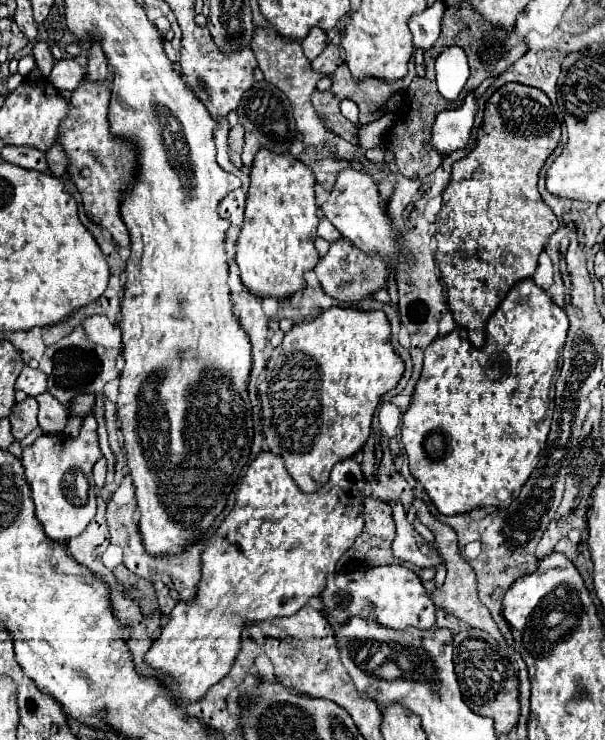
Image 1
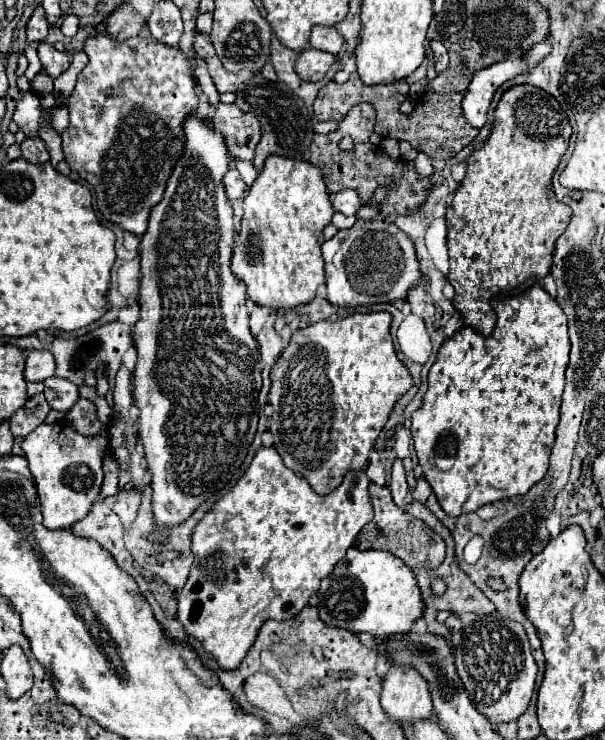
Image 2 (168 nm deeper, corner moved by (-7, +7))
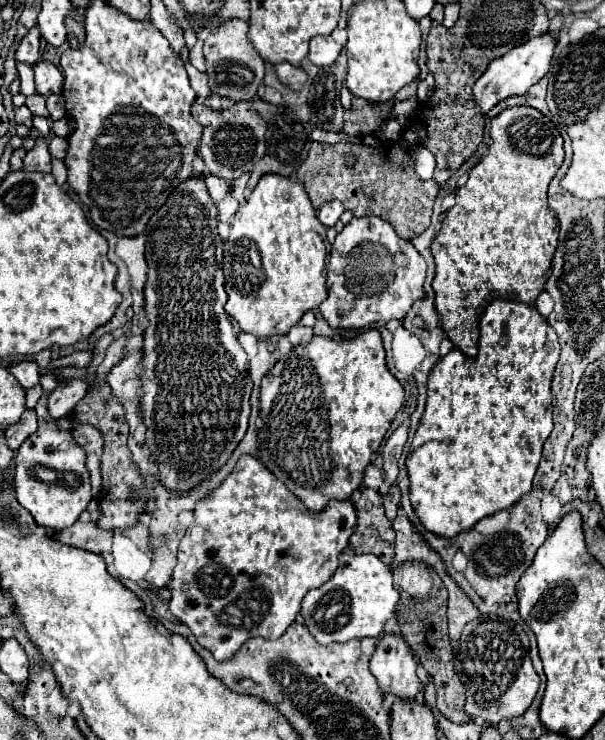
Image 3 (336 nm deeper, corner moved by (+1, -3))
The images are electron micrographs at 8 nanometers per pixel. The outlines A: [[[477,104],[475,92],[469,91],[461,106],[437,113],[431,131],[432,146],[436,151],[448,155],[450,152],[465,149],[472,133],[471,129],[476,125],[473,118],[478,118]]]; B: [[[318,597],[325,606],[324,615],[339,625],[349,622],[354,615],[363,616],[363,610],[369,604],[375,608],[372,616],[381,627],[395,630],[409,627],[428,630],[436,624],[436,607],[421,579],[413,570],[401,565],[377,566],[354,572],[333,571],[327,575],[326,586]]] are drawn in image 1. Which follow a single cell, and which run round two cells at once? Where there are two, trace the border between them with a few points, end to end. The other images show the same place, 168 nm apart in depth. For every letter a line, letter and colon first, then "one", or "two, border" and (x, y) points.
A: one
B: one

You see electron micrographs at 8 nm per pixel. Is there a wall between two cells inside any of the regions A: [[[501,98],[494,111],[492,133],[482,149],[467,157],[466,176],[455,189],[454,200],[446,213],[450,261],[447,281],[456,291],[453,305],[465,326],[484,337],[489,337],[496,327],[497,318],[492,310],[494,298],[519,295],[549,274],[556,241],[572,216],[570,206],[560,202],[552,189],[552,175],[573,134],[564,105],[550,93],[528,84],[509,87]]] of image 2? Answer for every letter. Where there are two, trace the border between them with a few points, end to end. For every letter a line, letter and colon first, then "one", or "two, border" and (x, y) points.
A: one

